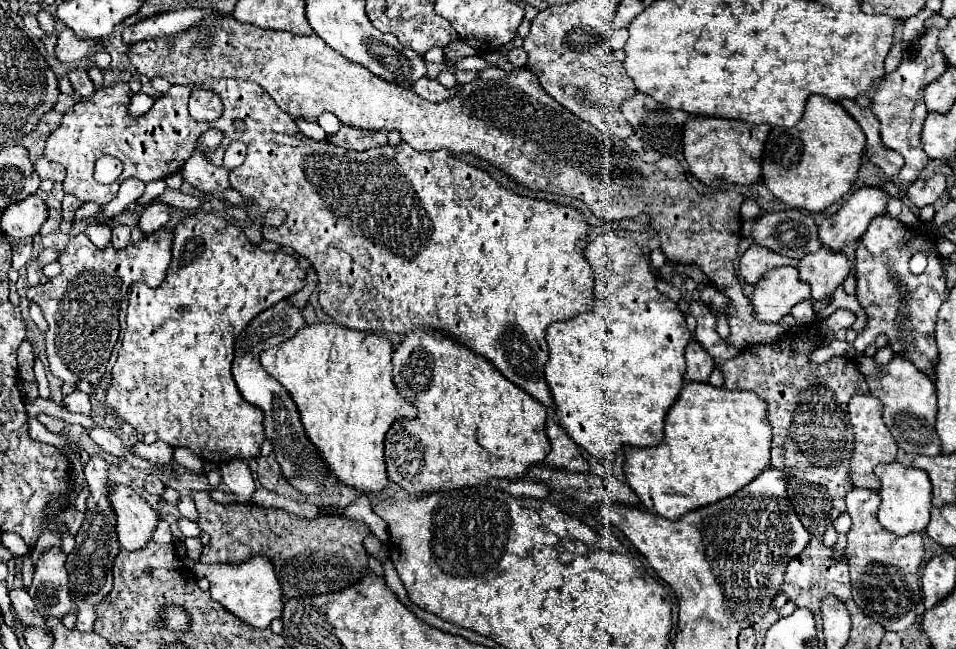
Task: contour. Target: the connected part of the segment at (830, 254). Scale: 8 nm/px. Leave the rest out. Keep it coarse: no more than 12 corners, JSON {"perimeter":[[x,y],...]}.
{"perimeter":[[821,247],[797,265],[811,285],[811,299],[833,295],[843,283],[849,259]]}

